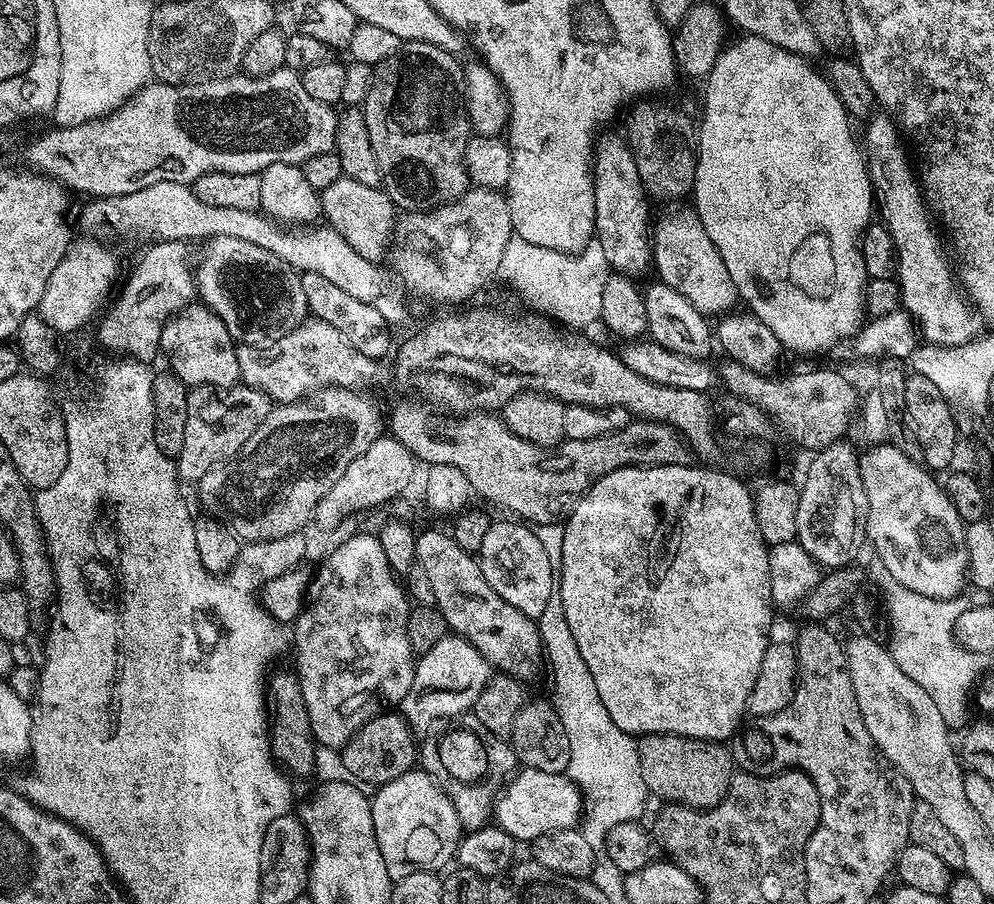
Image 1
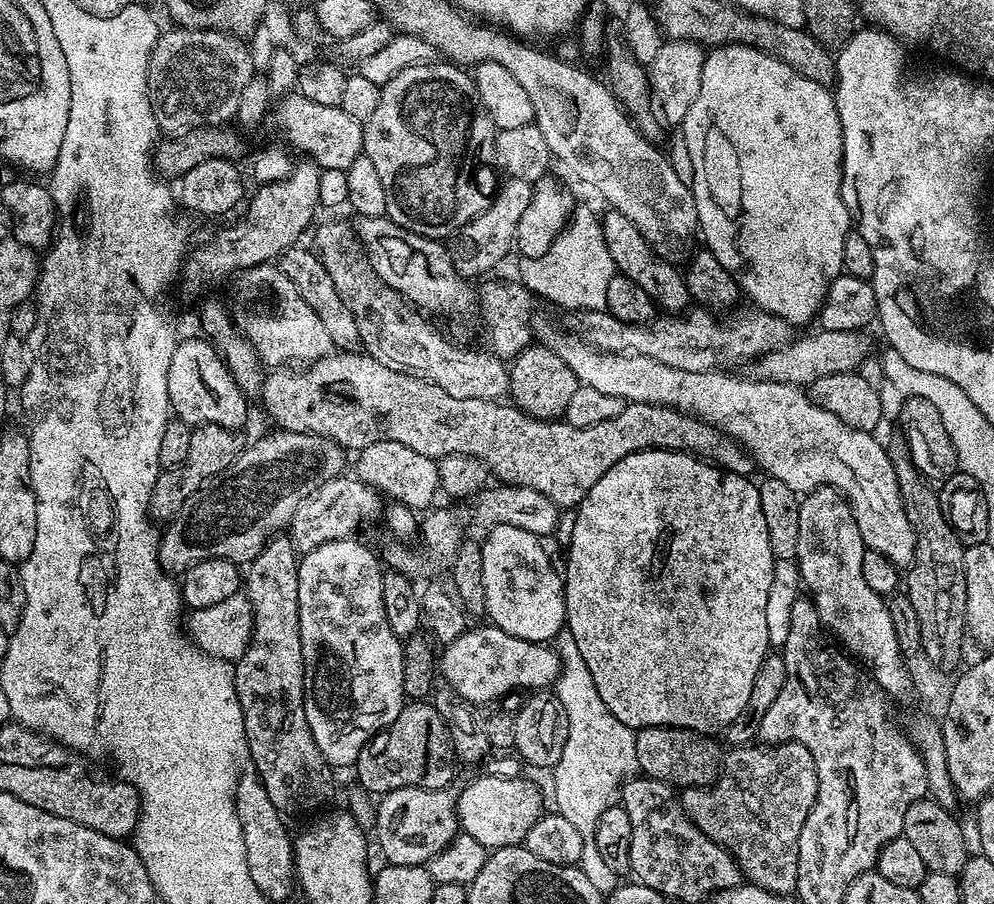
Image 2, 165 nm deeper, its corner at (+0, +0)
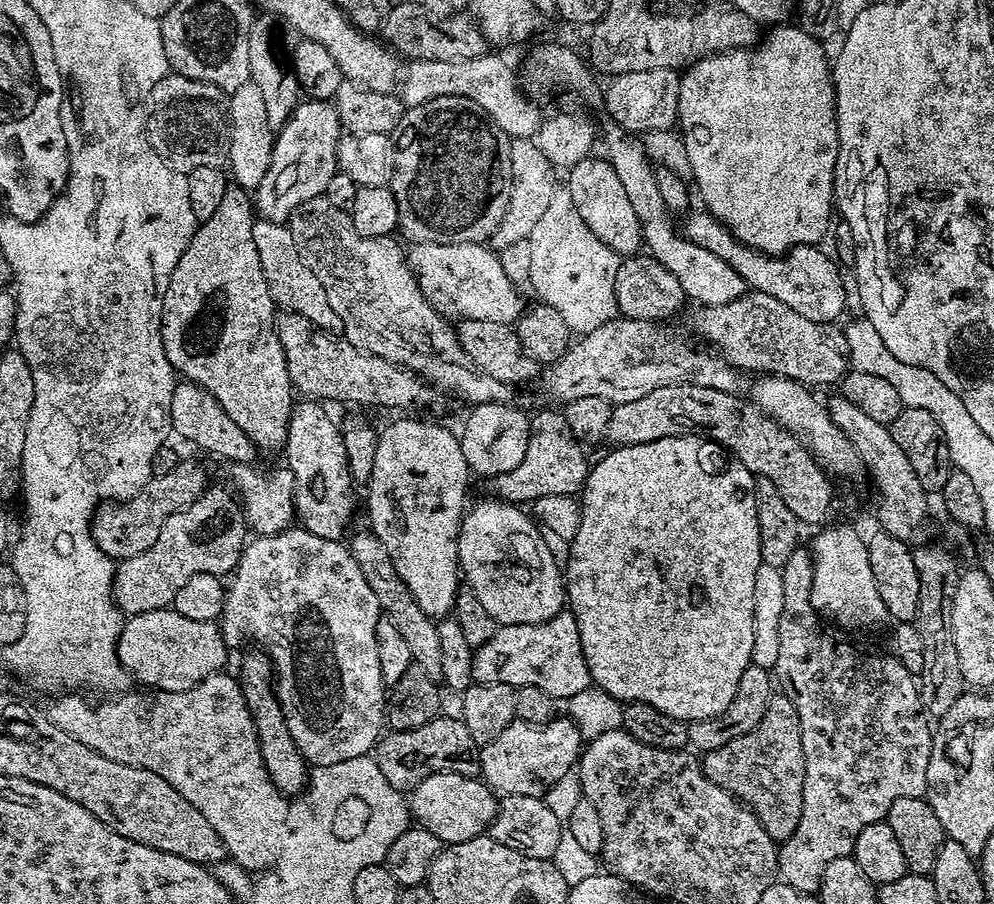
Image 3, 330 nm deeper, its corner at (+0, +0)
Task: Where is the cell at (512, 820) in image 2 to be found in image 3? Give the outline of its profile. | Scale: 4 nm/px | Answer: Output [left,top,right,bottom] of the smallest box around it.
[410,774,497,845]

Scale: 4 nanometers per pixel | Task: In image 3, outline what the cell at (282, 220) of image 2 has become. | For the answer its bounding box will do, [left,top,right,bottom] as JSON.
[254,99,342,222]

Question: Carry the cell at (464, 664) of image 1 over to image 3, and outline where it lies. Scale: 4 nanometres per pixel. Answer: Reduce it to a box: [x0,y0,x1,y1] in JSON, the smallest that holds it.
[472,610,592,702]

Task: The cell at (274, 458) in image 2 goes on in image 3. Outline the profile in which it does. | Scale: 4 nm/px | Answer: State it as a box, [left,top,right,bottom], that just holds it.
[112,487,250,616]

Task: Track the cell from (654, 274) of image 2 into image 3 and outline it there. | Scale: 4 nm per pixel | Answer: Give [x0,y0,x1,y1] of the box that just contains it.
[566,155,644,258]

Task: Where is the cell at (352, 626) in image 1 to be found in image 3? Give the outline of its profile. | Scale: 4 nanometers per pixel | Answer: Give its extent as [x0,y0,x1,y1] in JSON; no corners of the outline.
[218,526,386,768]

